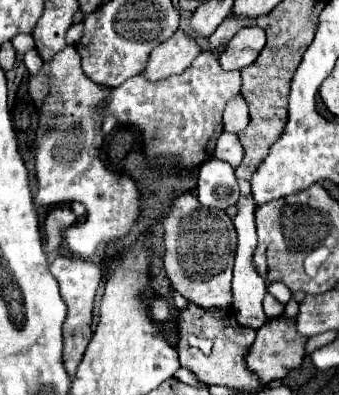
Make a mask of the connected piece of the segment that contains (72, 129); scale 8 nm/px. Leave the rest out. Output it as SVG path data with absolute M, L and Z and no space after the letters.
M65 47L49 63L45 63L35 77L29 79L29 93L41 115L57 115L55 127L41 141L35 157L39 183L35 203L49 205L81 201L85 205L85 222L69 227L65 231L65 241L75 257L89 259L103 239L111 241L127 235L139 217L139 189L135 183L125 175L107 171L107 167L99 161L99 149L103 143L101 119L93 111L101 99L107 97L109 87L99 87L93 83L81 69L77 49Z

